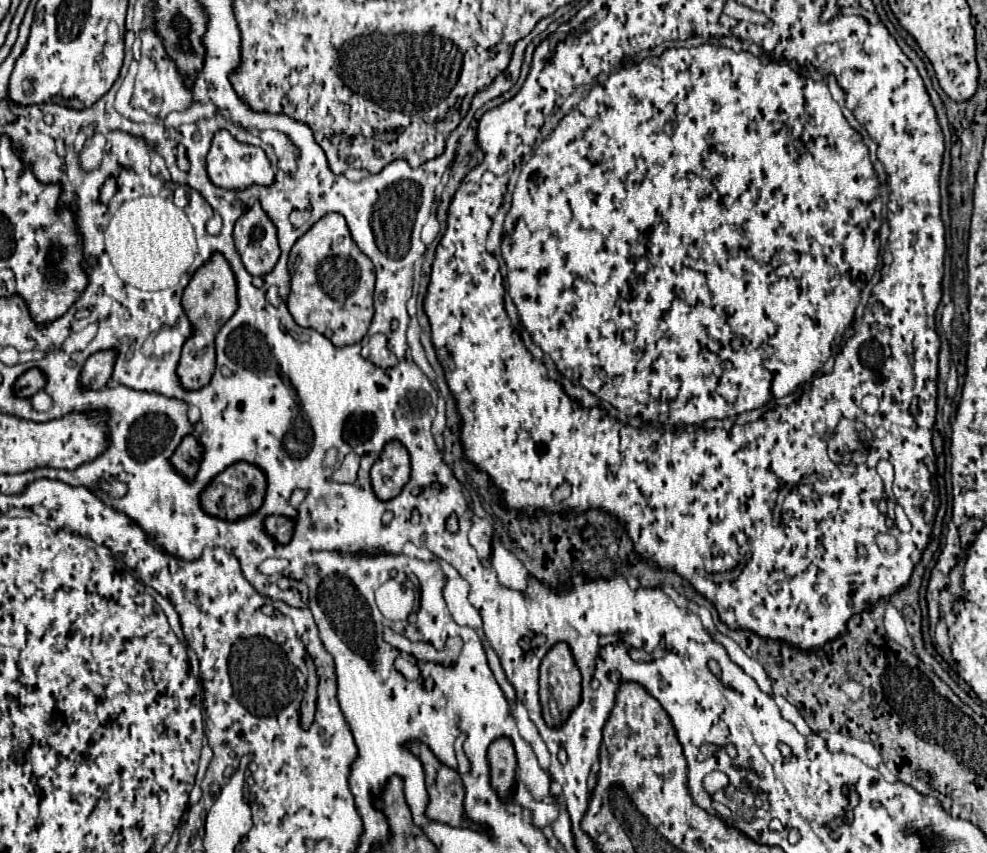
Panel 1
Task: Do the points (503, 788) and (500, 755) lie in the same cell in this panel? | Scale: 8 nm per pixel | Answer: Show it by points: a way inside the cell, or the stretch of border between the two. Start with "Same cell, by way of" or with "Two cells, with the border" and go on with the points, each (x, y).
Same cell, by way of (509, 768)

